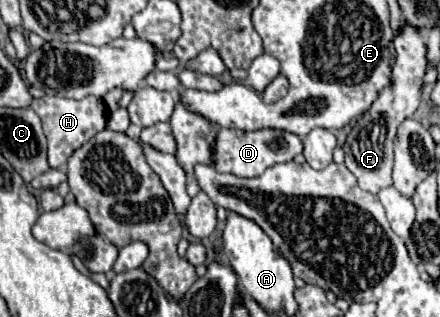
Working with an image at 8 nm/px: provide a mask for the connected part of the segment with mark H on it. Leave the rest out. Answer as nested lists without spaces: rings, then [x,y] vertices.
[[[44,96],[44,98],[34,100],[30,106],[42,120],[44,134],[48,138],[48,164],[50,164],[50,168],[56,168],[56,170],[64,170],[72,152],[78,150],[84,142],[88,142],[94,134],[98,134],[100,130],[106,128],[108,108],[102,100],[98,100],[94,96],[86,96],[82,100]]]

